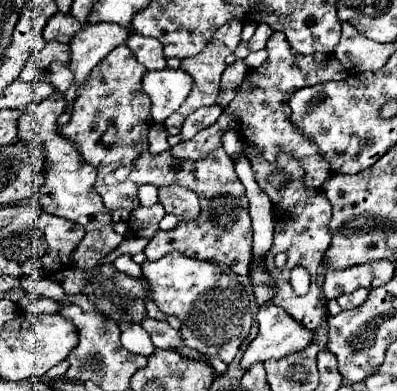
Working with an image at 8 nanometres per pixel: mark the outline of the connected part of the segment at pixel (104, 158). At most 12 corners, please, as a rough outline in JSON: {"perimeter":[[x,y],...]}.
{"perimeter":[[126,44],[80,86],[60,134],[106,208],[178,184],[200,216],[144,248],[248,274],[248,198],[230,156],[150,156],[146,70]]}

